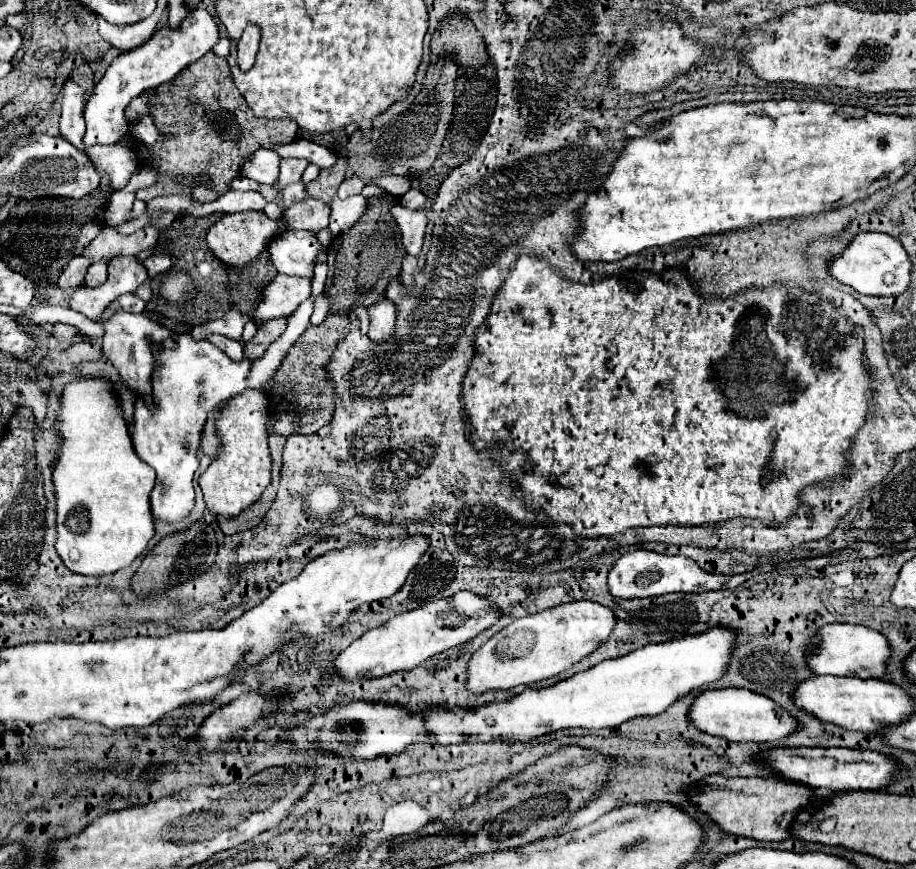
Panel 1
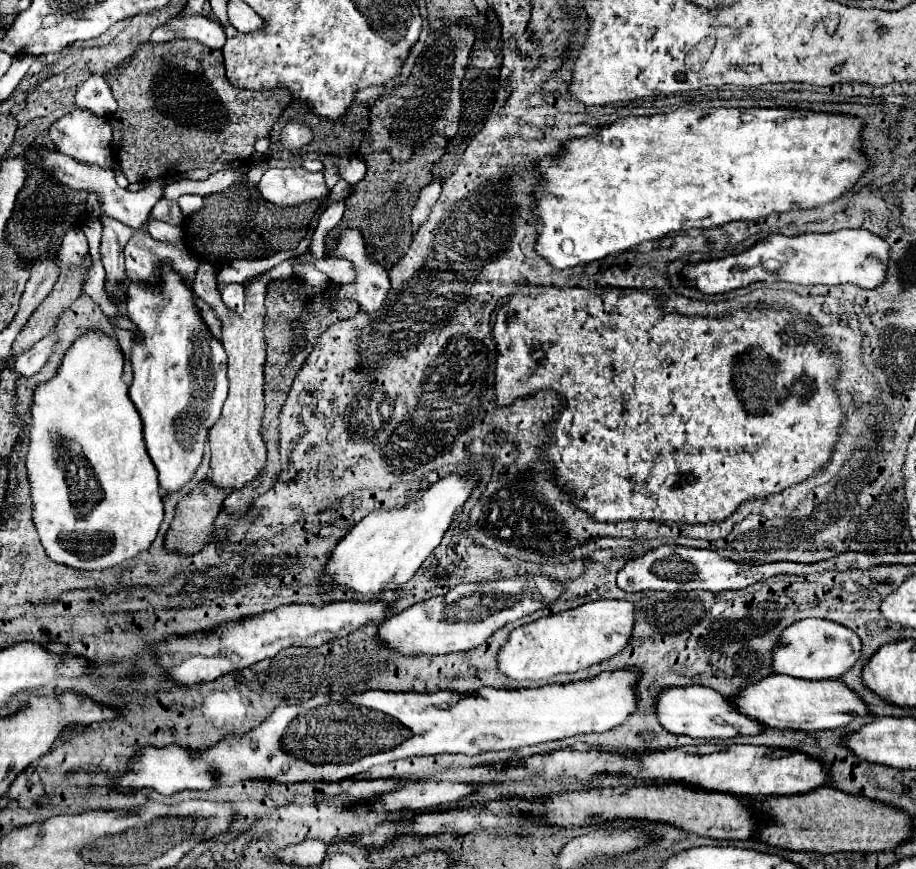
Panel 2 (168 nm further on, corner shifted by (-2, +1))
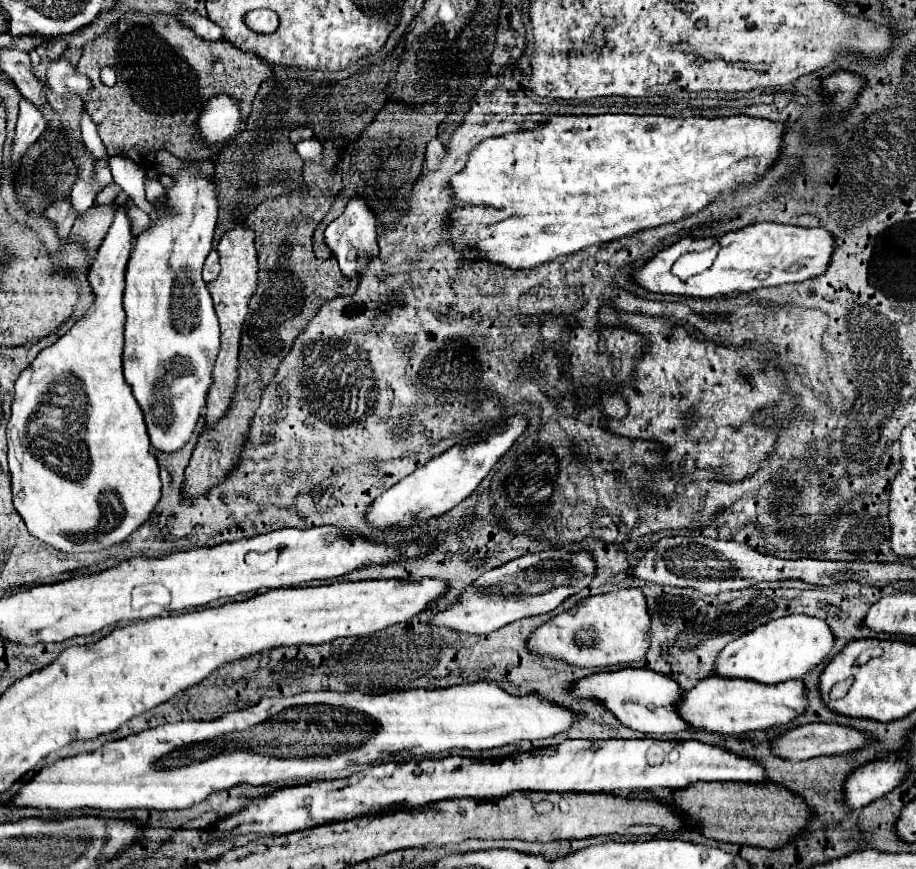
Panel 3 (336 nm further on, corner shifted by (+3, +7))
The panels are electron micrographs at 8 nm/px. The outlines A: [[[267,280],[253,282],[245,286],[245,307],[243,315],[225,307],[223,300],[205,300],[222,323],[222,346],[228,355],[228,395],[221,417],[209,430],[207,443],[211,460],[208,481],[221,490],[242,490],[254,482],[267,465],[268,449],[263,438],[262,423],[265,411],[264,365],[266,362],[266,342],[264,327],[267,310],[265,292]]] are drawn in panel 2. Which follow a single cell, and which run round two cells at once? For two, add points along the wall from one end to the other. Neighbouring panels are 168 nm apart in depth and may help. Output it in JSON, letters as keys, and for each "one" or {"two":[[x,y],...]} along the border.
{"A":"one"}

